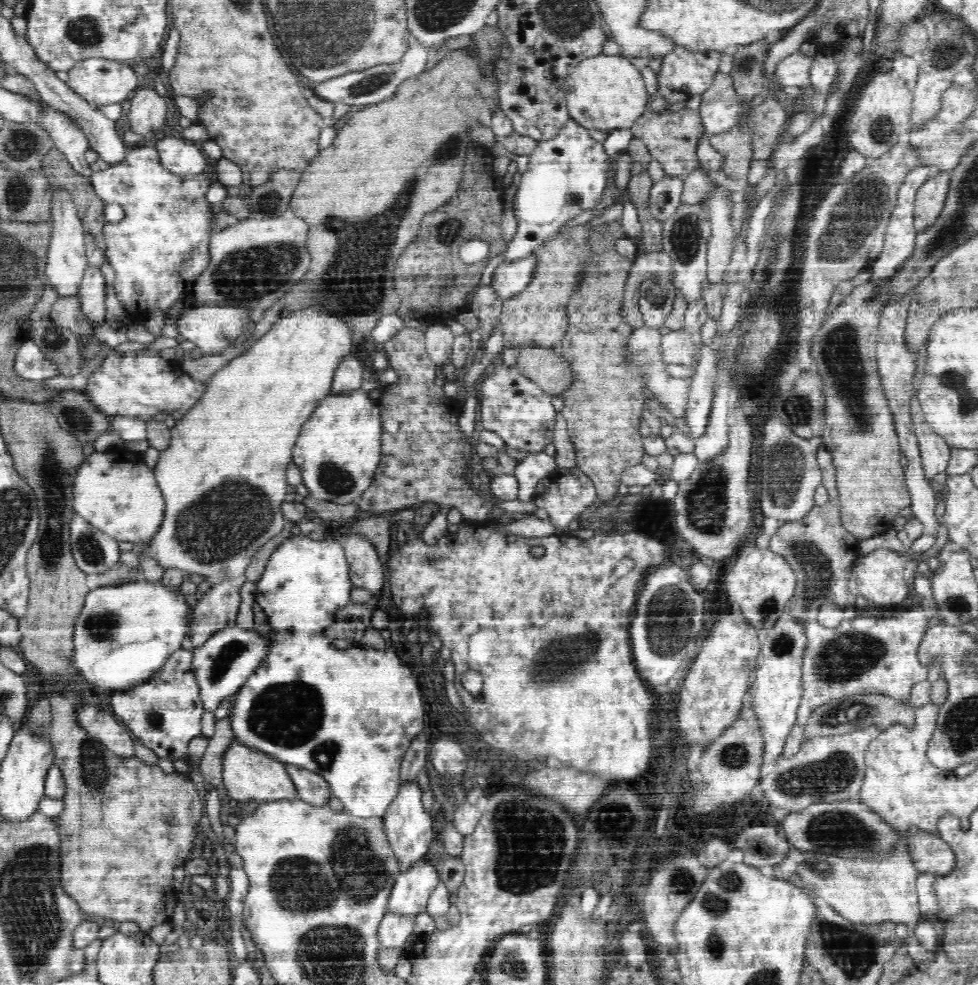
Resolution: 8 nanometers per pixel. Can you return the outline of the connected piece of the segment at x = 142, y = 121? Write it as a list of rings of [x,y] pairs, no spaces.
[[[138,87],[130,97],[131,107],[127,114],[130,130],[140,134],[144,139],[154,136],[166,120],[168,106],[164,97],[150,87]]]

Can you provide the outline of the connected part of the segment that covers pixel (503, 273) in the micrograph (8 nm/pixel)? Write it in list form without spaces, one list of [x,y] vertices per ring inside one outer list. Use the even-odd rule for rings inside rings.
[[[533,251],[520,260],[505,260],[496,270],[492,278],[491,286],[500,295],[502,301],[516,297],[523,292],[528,284],[535,278],[535,272],[539,266],[538,252]]]

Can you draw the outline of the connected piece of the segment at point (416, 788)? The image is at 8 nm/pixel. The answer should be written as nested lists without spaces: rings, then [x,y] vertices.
[[[417,781],[402,783],[400,791],[383,817],[384,830],[388,842],[399,860],[401,872],[416,866],[416,862],[424,857],[430,848],[430,842],[434,840],[431,817],[422,805],[422,791]]]

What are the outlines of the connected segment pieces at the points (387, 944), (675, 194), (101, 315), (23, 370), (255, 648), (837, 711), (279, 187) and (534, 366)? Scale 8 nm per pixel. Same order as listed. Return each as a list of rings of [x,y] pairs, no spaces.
[[[387,912],[379,924],[378,937],[382,948],[404,948],[411,936],[416,916]]]
[[[665,175],[659,182],[651,186],[647,211],[654,219],[664,222],[670,214],[676,212],[681,204],[681,192],[684,181],[677,176]]]
[[[86,266],[78,296],[82,302],[83,312],[87,314],[92,325],[92,330],[107,320],[105,287],[106,282],[101,269],[97,266]]]
[[[31,339],[22,343],[17,351],[15,369],[26,380],[37,382],[60,374],[58,363],[48,359]]]
[[[229,625],[228,628],[217,629],[202,645],[192,650],[193,678],[199,688],[201,706],[206,711],[214,711],[217,706],[231,694],[237,694],[241,685],[257,668],[268,652],[264,637],[257,631]]]
[[[856,694],[856,696],[842,696],[818,706],[811,714],[802,733],[802,743],[814,736],[843,735],[851,730],[856,730],[868,725],[876,725],[887,729],[893,724],[902,724],[906,727],[913,727],[913,717],[916,708],[912,704],[902,703],[892,697],[881,694]]]
[[[288,168],[274,171],[264,184],[254,186],[248,202],[249,212],[264,212],[270,216],[289,214],[290,200],[301,173]]]
[[[523,347],[516,365],[520,374],[536,383],[546,395],[560,395],[573,381],[568,361],[553,349]]]

